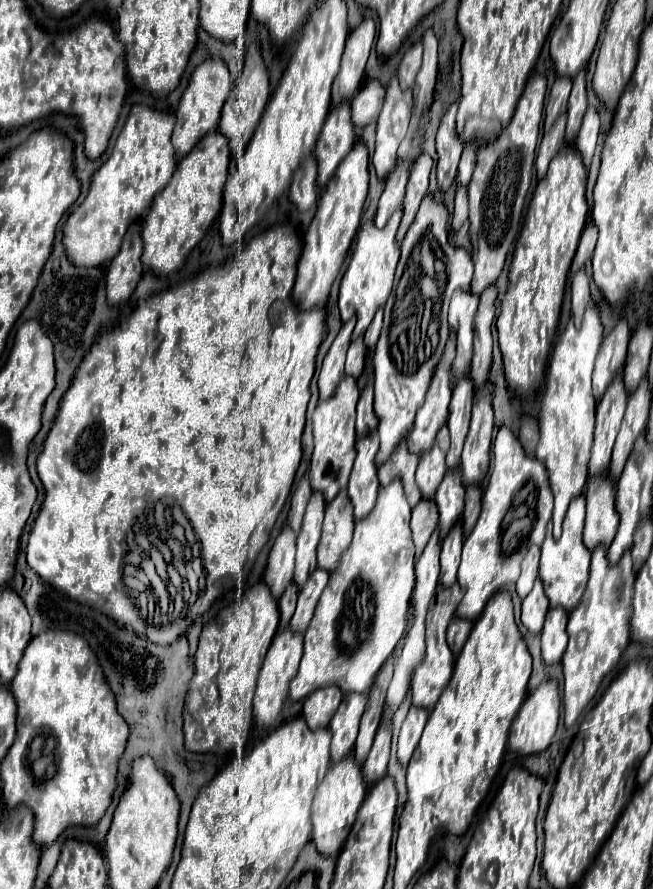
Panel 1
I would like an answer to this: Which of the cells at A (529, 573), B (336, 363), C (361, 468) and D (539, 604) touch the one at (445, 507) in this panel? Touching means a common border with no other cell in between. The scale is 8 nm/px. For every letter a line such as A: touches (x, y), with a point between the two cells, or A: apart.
A: apart
B: apart
C: apart
D: apart

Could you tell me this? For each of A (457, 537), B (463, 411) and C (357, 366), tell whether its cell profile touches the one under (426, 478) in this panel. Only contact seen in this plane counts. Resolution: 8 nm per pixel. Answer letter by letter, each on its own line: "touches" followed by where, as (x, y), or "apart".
A: apart
B: touches (449, 446)
C: apart

